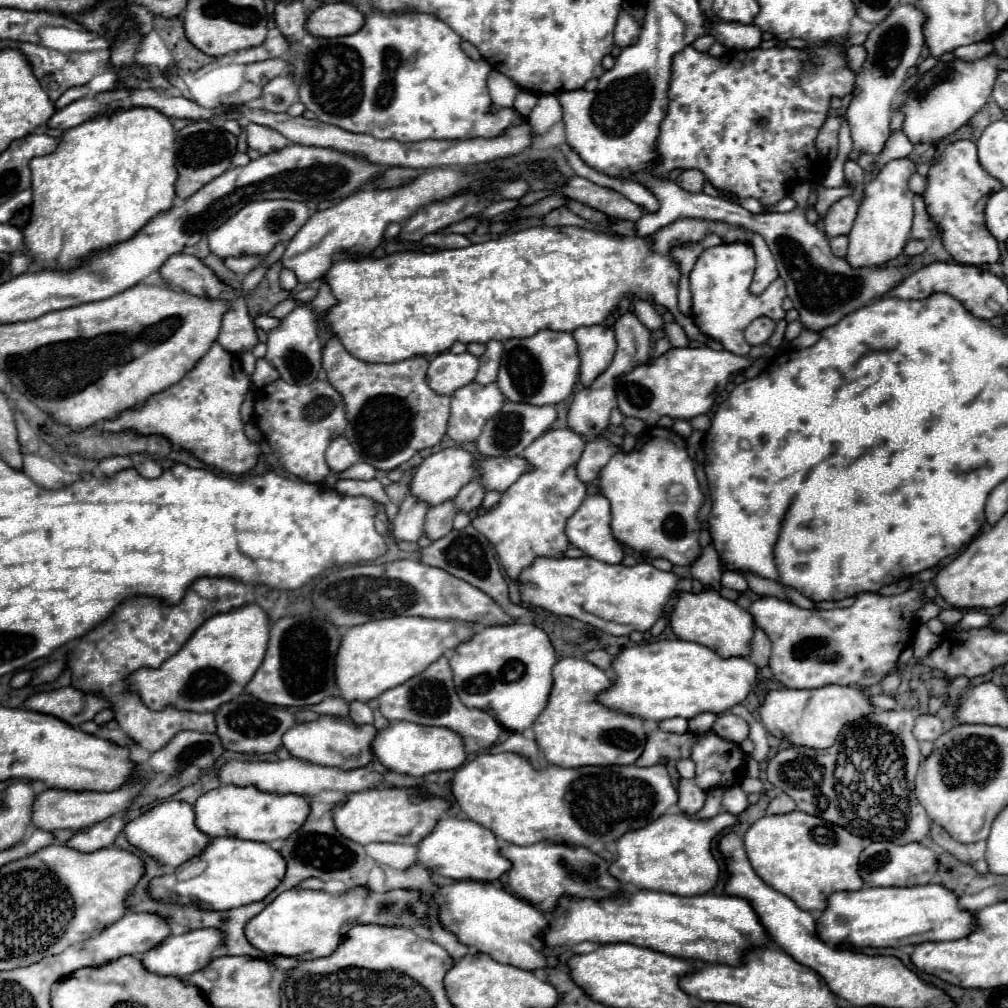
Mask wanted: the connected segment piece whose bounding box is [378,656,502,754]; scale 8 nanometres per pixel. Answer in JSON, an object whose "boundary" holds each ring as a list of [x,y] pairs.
{"boundary":[[[442,656],[434,664],[430,664],[422,674],[418,674],[418,676],[410,678],[408,682],[380,694],[378,704],[380,704],[382,716],[388,718],[390,722],[404,720],[404,722],[414,722],[414,724],[422,724],[422,726],[450,728],[464,738],[464,746],[466,746],[468,754],[490,748],[498,740],[498,736],[502,732],[502,726],[488,712],[464,706],[462,700],[456,694],[452,678],[454,678],[454,674],[452,674],[450,662],[448,662],[446,656]]]}

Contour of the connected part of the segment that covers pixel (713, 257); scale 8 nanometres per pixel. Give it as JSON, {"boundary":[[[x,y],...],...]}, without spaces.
{"boundary":[[[720,244],[714,248],[706,248],[696,260],[690,272],[690,290],[692,290],[692,320],[700,328],[702,334],[722,342],[722,346],[738,356],[746,356],[750,352],[750,344],[744,340],[746,326],[760,318],[772,318],[774,322],[784,318],[782,300],[786,296],[784,280],[774,280],[762,294],[752,294],[750,284],[754,278],[756,258],[750,244]]]}

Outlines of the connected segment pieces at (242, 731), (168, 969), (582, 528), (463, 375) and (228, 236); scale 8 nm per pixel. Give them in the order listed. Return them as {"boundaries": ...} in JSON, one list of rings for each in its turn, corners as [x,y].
{"boundaries":[[[[248,696],[244,698],[236,698],[228,704],[222,704],[216,710],[216,734],[220,736],[222,744],[232,750],[232,752],[240,752],[246,756],[252,754],[274,754],[282,748],[282,736],[294,726],[294,712],[280,708],[280,706],[270,706],[270,704],[262,704],[260,700],[248,700]]],[[[200,928],[200,930],[190,930],[186,934],[180,936],[168,936],[162,944],[158,944],[156,948],[148,950],[144,956],[140,956],[144,960],[144,966],[150,972],[156,972],[160,976],[180,976],[186,978],[192,972],[198,972],[200,968],[206,968],[212,962],[212,954],[224,944],[226,934],[218,928]]],[[[600,494],[588,496],[576,514],[568,518],[566,536],[572,546],[590,558],[608,564],[618,564],[624,558],[624,550],[610,530],[610,504]]],[[[442,352],[438,354],[428,368],[428,386],[442,396],[450,396],[458,388],[470,384],[478,372],[478,358],[464,352],[452,354]]],[[[260,200],[246,204],[220,228],[208,234],[210,252],[218,258],[240,258],[240,256],[266,256],[280,242],[290,242],[302,224],[310,218],[310,210],[304,202],[294,200]]]]}

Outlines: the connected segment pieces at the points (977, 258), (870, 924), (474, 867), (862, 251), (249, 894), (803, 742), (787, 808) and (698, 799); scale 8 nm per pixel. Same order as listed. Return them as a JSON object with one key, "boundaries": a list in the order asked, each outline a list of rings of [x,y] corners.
{"boundaries":[[[[958,140],[946,146],[940,160],[928,172],[928,188],[924,192],[928,212],[942,230],[944,248],[960,264],[994,264],[1000,260],[996,238],[980,222],[980,198],[1002,190],[1000,180],[988,176],[976,156],[976,144],[970,140]]],[[[940,886],[910,888],[862,888],[856,892],[834,892],[828,908],[818,918],[818,936],[832,944],[852,944],[858,948],[888,948],[906,944],[924,944],[928,940],[960,940],[978,928],[974,912],[958,904],[958,896]]],[[[442,818],[432,834],[428,834],[418,844],[418,862],[428,870],[448,876],[454,880],[478,880],[478,882],[494,882],[504,872],[512,868],[512,862],[500,854],[500,844],[492,830],[472,822],[458,818]]],[[[900,158],[888,162],[880,168],[878,176],[870,180],[864,188],[864,200],[858,208],[858,218],[848,234],[850,246],[846,262],[852,268],[882,266],[902,254],[912,226],[912,192],[908,190],[908,178],[916,172],[916,162],[910,158]]],[[[212,838],[212,844],[208,844],[202,856],[196,856],[184,862],[172,874],[154,878],[150,882],[150,892],[154,898],[178,902],[178,904],[196,904],[204,910],[232,910],[232,908],[240,908],[240,906],[264,900],[274,888],[280,886],[280,882],[284,880],[284,872],[286,872],[286,860],[282,852],[274,850],[272,846],[264,842],[250,842],[240,838]]],[[[822,686],[814,690],[782,688],[782,690],[766,692],[760,708],[760,716],[764,726],[776,738],[788,738],[794,746],[824,750],[836,742],[836,736],[846,724],[872,714],[872,710],[874,706],[870,702],[870,696],[852,686]]],[[[778,794],[778,796],[768,804],[766,814],[768,814],[768,816],[782,816],[782,814],[788,814],[788,812],[792,812],[792,810],[796,810],[794,800],[792,800],[790,796]]],[[[680,780],[680,786],[678,786],[678,794],[680,794],[680,804],[678,804],[678,810],[688,814],[688,816],[696,816],[704,802],[706,802],[706,790],[702,790],[696,780]]]]}

